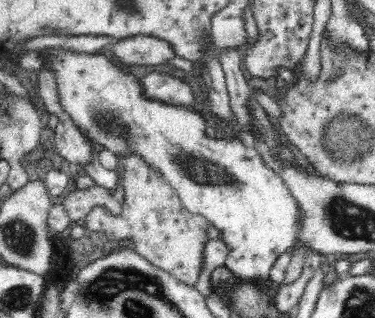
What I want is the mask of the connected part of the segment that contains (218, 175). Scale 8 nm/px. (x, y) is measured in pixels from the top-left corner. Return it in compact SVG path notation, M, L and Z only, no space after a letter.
M47 47L47 49L39 50L41 56L45 58L47 62L47 70L55 76L55 88L57 88L57 97L59 99L60 107L64 113L67 113L75 126L85 135L88 141L94 141L102 145L105 150L115 153L117 159L127 159L129 156L137 156L143 160L143 163L147 164L154 171L157 171L162 179L168 183L168 185L175 190L181 200L182 206L187 209L187 211L192 214L198 214L203 216L208 222L216 227L220 232L219 239L222 239L229 248L231 248L231 253L229 257L224 261L224 265L241 279L268 279L269 272L275 261L283 254L286 253L287 249L291 247L301 246L300 233L302 228L302 223L304 222L304 211L298 206L297 200L293 197L292 191L287 188L285 181L281 179L277 172L273 168L265 163L263 156L260 154L255 147L250 143L250 141L242 141L240 137L233 137L231 141L219 141L219 139L209 139L205 129L207 129L206 119L203 119L199 113L195 111L187 111L185 106L165 103L161 100L155 100L153 97L148 97L146 95L142 83L139 83L139 79L131 73L125 73L119 65L113 65L106 56L103 54L97 55L95 53L77 53L76 51L71 51L70 49L64 49L64 47Z

